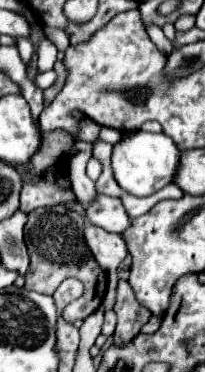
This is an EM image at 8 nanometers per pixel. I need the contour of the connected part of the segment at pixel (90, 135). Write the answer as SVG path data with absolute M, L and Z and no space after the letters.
M84 117L84 119L80 119L80 127L74 137L80 141L94 141L98 137L98 131L100 131L100 125L96 125L92 119Z

